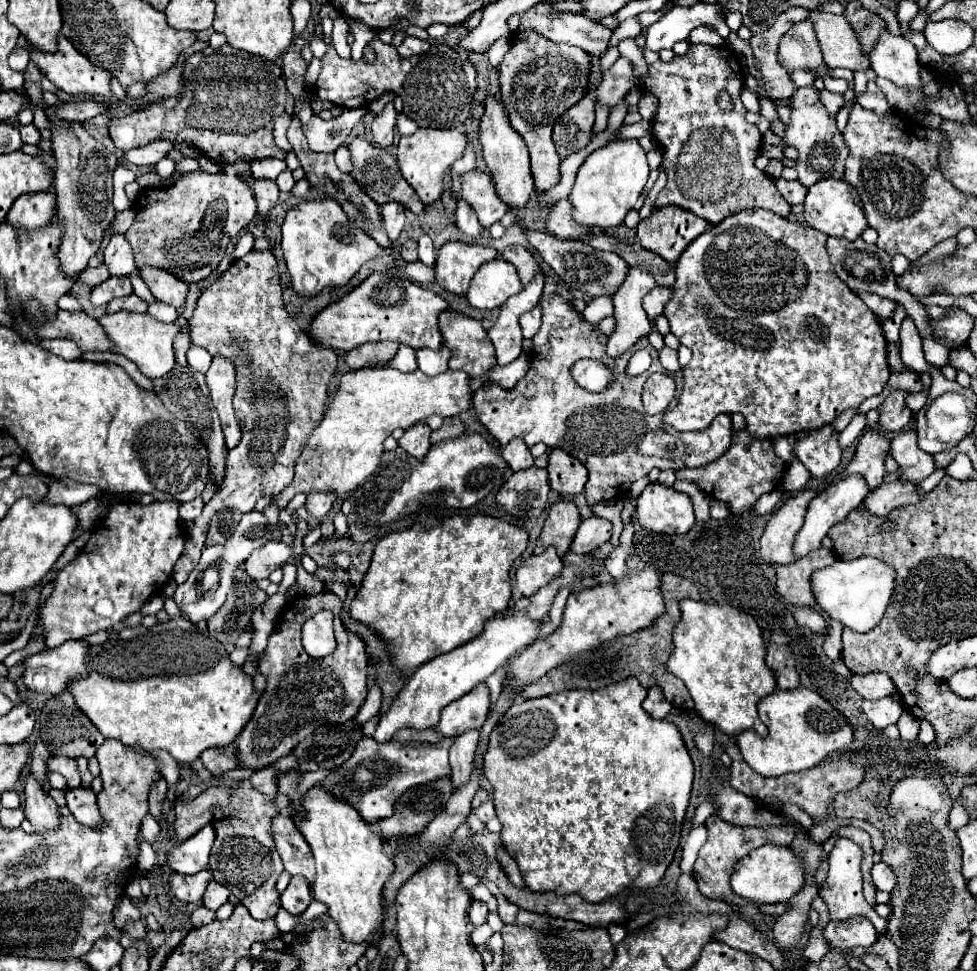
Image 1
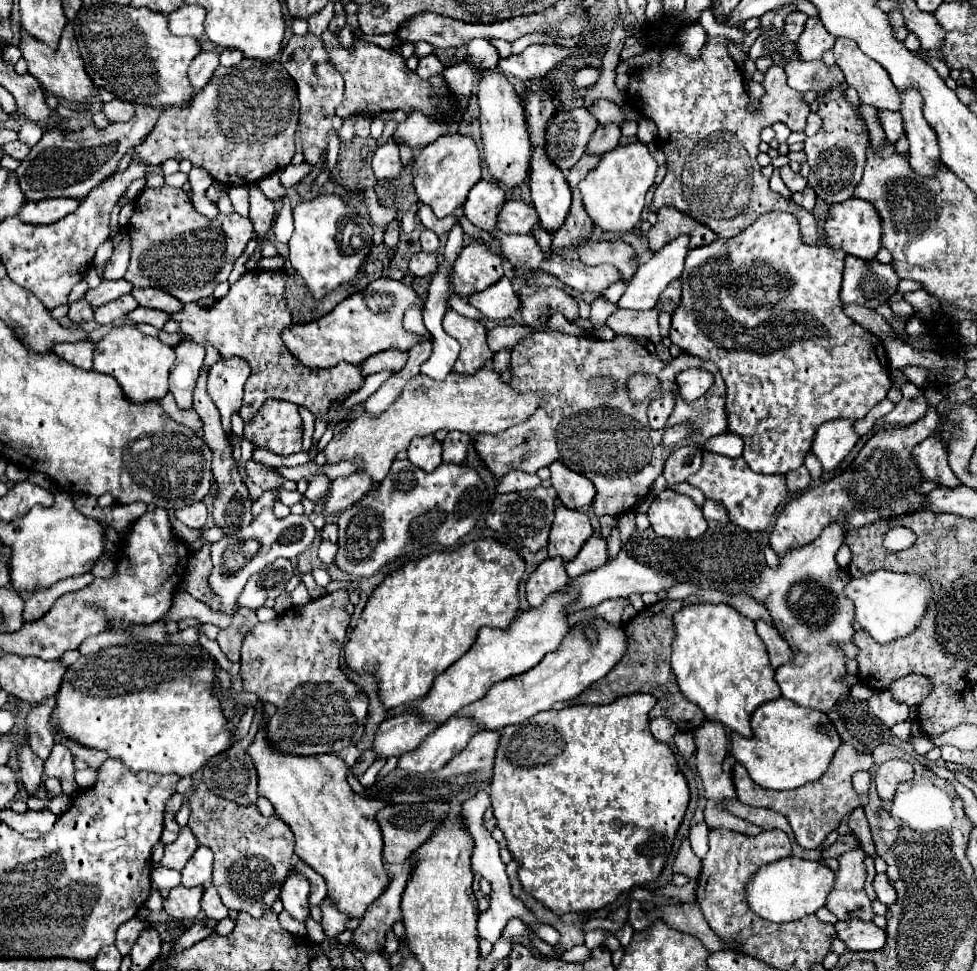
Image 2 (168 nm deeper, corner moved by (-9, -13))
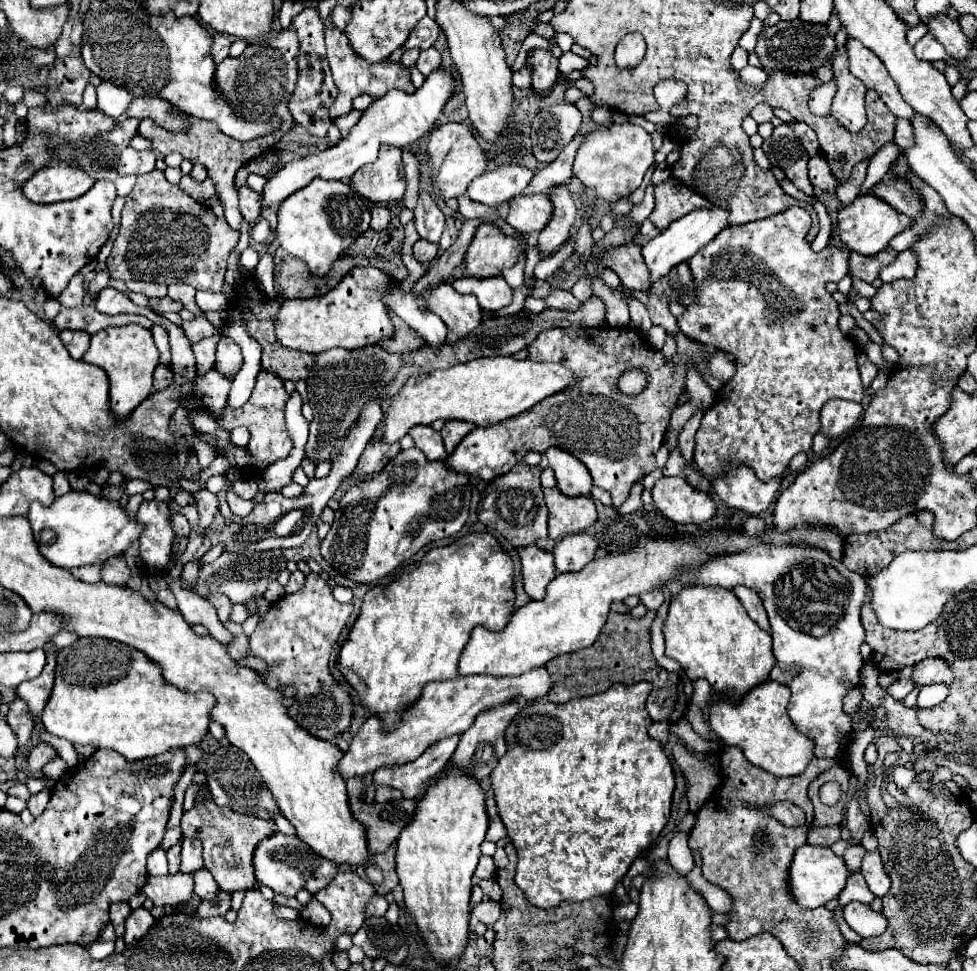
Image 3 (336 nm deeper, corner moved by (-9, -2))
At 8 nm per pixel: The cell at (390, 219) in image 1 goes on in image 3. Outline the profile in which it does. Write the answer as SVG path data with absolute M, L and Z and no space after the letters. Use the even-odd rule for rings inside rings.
M369 207L369 213L371 213L371 229L379 229L379 231L387 229L391 221L387 207Z

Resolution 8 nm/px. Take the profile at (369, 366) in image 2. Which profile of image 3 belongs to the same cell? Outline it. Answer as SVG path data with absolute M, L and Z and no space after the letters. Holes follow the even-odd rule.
M393 315L391 319L395 325L395 331L393 331L393 337L383 339L379 343L383 349L387 349L389 353L411 353L425 345L425 341L419 337L419 333L413 331L411 327L407 327L407 323L403 323L397 315Z

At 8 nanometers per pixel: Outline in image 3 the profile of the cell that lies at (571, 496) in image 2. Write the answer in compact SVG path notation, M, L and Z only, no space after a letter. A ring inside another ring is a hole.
M549 447L547 451L549 457L549 465L555 471L557 477L557 487L561 493L569 495L569 497L577 497L577 495L589 495L591 487L593 487L593 479L587 471L587 467L575 459L573 455L569 455L567 451L561 451L557 447Z

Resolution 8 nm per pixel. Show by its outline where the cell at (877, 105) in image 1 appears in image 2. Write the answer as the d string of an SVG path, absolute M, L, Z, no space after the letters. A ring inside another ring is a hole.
M881 110L879 112L881 118L881 126L885 130L885 136L889 142L897 142L903 134L903 120L899 112L891 112L891 110Z

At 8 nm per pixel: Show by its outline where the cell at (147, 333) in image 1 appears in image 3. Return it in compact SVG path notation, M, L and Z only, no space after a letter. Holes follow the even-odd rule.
M131 323L123 327L109 327L91 335L91 347L83 355L83 361L107 371L109 407L115 419L123 423L133 413L133 409L151 395L153 371L159 365L159 351L153 343L151 331L137 323Z

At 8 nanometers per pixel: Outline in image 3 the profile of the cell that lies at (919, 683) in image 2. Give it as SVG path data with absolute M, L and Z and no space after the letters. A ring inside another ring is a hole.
M923 659L915 665L913 671L915 685L931 685L931 683L953 683L953 671L943 659Z

